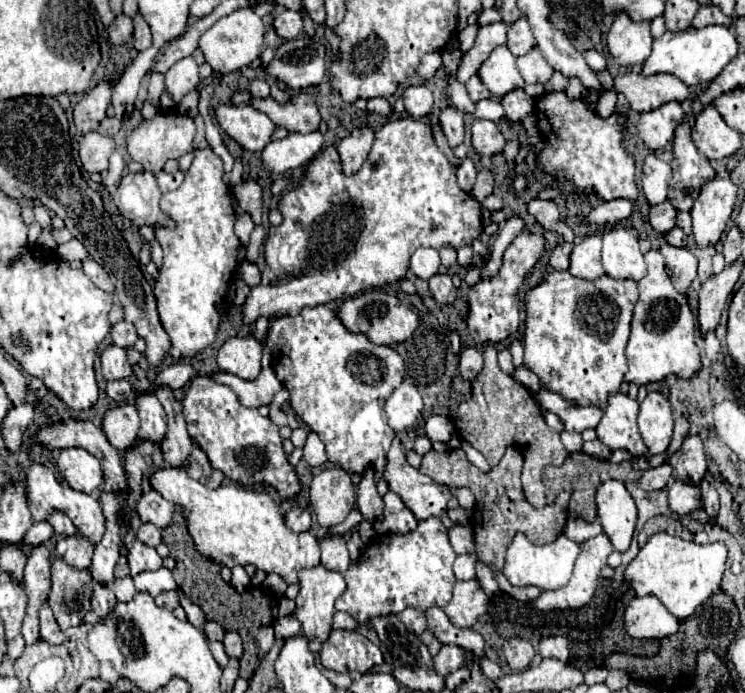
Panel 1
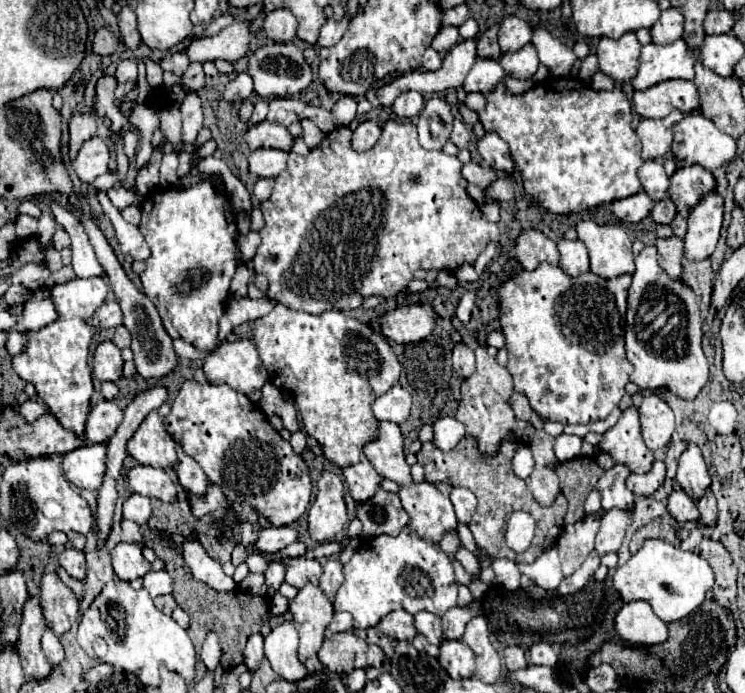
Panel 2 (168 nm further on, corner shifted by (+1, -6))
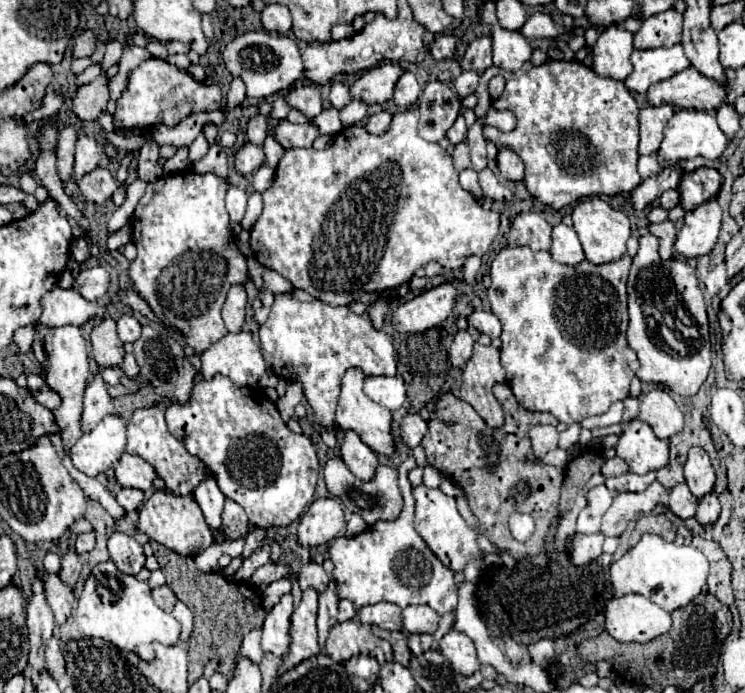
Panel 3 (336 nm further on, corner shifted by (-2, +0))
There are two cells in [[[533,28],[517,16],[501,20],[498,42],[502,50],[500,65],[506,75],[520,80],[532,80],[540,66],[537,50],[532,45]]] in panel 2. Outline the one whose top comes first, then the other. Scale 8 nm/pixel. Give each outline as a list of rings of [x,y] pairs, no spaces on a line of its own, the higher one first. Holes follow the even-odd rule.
[[[507,16],[501,20],[498,42],[503,53],[516,53],[531,43],[533,28],[517,16]]]
[[[532,43],[516,53],[502,53],[500,56],[500,65],[506,75],[520,80],[532,80],[540,64],[537,50]]]

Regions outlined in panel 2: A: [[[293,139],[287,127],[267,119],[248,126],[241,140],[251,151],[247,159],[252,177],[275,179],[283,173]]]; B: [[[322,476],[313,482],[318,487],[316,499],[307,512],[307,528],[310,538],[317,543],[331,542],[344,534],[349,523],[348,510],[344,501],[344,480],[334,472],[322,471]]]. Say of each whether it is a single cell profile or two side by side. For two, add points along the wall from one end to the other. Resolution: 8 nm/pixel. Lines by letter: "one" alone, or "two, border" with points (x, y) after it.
A: two, border (251, 151), (260, 147), (275, 147), (288, 151)
B: one

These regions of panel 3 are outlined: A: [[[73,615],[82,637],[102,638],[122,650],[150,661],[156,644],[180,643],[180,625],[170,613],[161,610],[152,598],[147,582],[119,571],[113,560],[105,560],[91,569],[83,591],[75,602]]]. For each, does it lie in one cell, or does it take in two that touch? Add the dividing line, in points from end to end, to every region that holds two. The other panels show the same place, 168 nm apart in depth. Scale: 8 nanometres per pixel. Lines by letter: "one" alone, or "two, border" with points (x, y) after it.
A: one

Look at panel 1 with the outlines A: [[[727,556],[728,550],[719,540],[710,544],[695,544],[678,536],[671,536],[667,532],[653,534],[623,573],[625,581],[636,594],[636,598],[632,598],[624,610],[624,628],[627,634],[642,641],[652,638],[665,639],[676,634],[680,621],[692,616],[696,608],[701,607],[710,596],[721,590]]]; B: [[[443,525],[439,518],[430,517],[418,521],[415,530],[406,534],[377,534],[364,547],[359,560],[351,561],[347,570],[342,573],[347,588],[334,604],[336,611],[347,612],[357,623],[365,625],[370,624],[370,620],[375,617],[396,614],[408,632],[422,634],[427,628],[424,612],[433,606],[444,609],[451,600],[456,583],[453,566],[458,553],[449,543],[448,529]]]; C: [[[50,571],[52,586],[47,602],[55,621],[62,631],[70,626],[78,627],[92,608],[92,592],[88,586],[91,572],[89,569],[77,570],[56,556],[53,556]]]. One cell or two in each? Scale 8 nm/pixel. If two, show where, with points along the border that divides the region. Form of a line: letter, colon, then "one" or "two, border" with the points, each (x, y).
A: two, border (636, 597), (649, 594), (654, 595), (680, 620)
B: two, border (423, 612), (415, 607), (406, 606), (396, 615)
C: one

